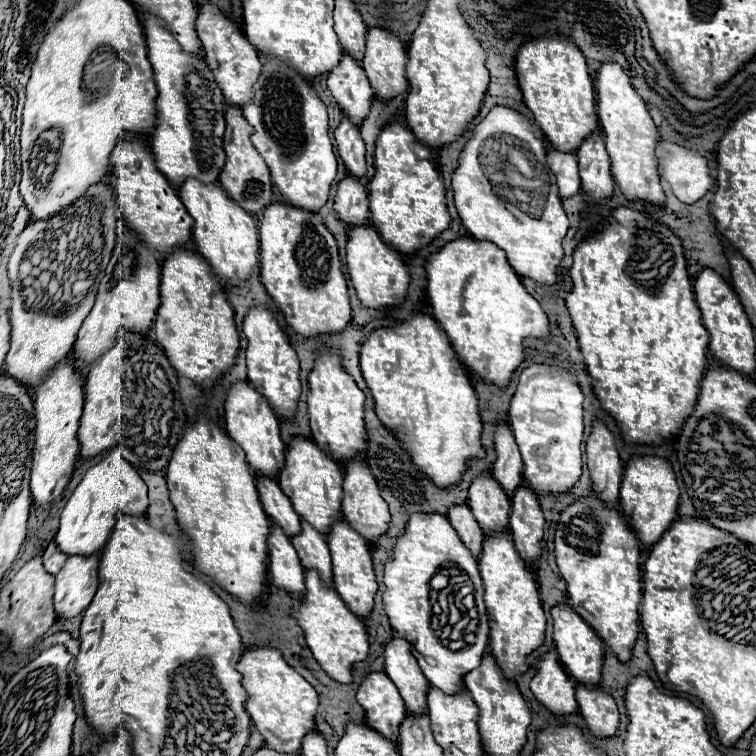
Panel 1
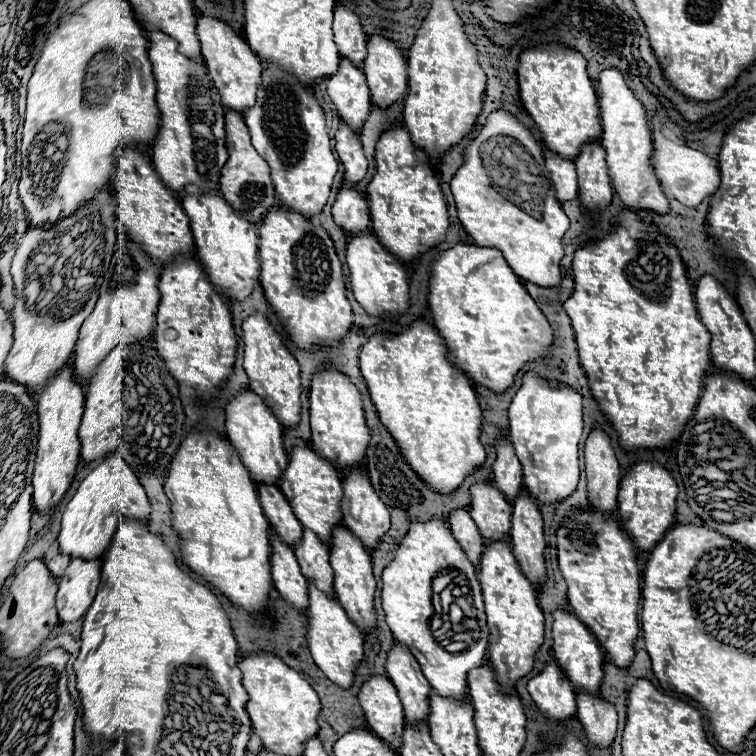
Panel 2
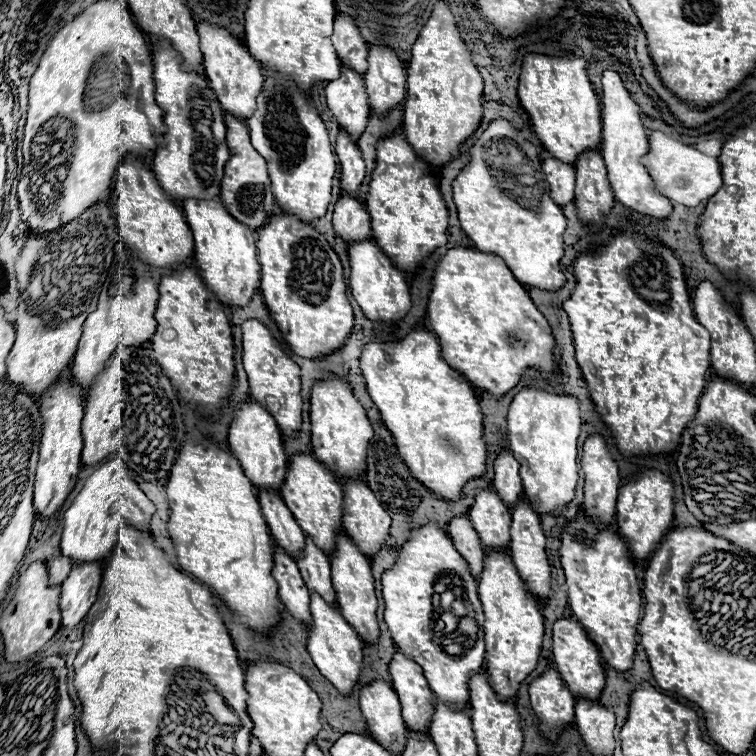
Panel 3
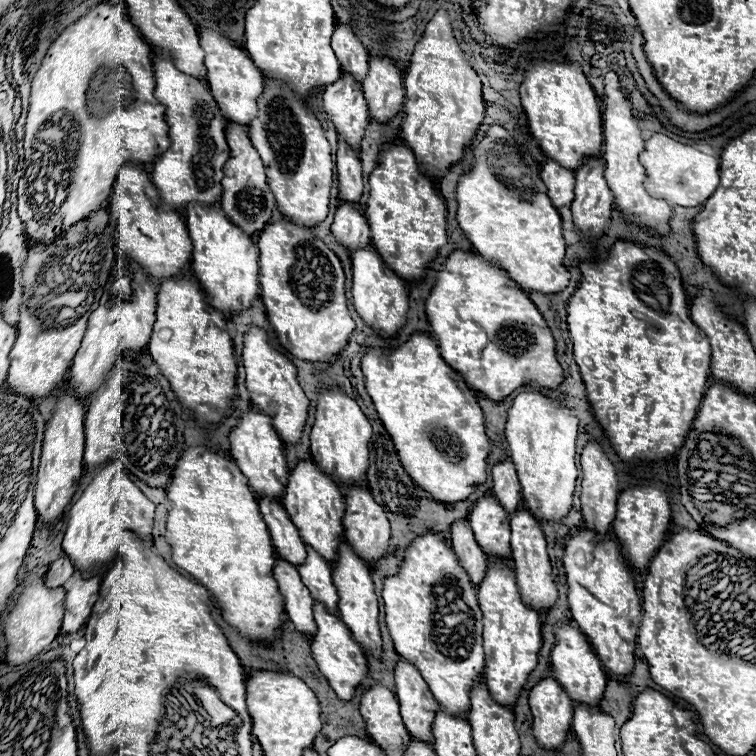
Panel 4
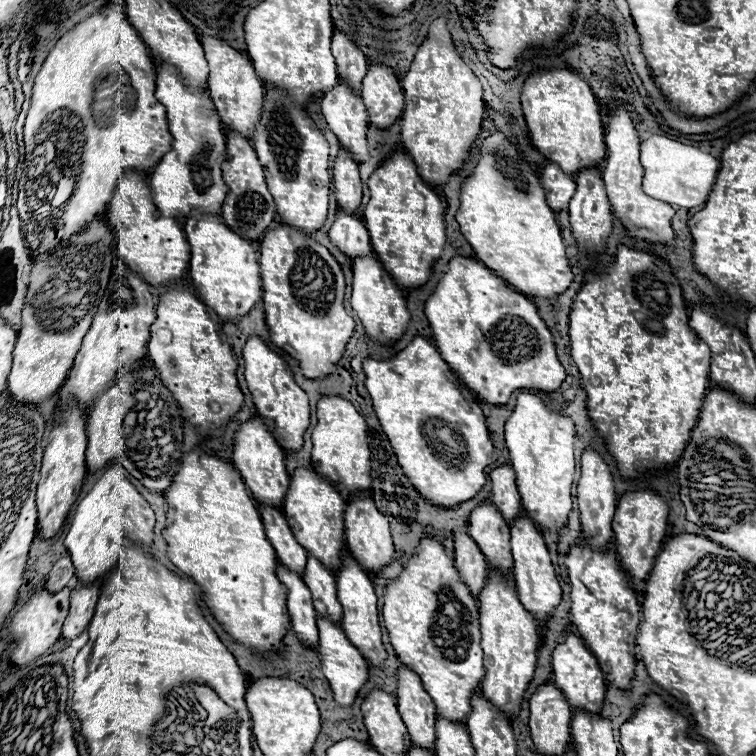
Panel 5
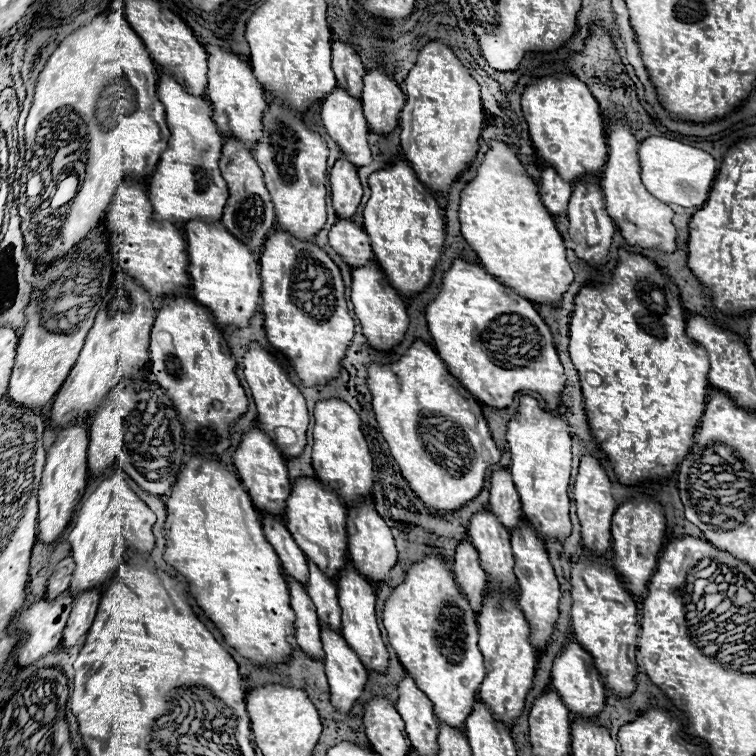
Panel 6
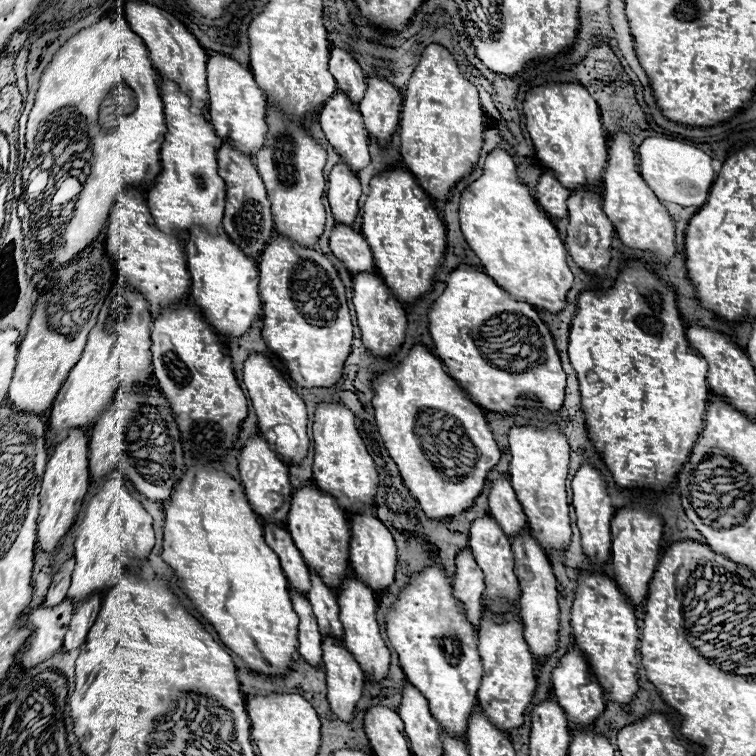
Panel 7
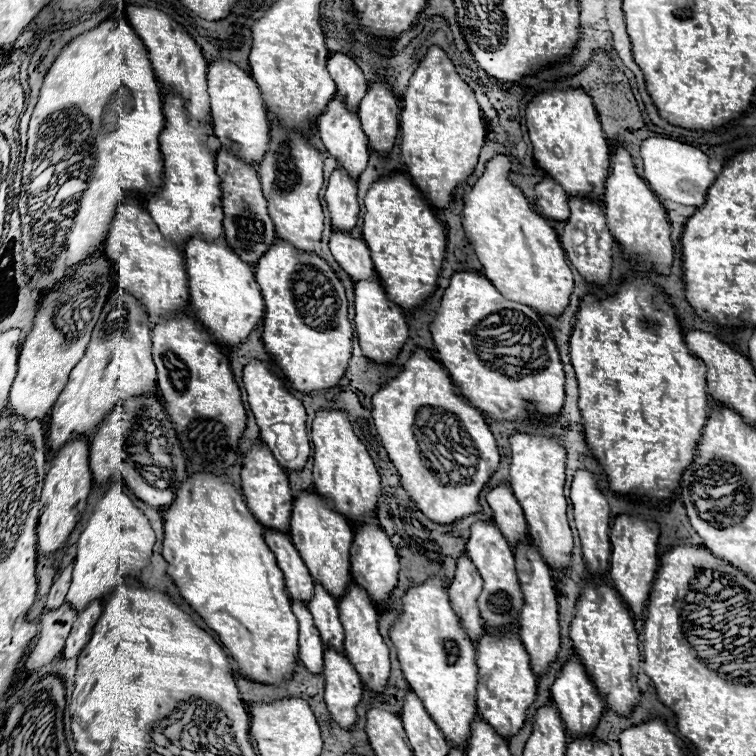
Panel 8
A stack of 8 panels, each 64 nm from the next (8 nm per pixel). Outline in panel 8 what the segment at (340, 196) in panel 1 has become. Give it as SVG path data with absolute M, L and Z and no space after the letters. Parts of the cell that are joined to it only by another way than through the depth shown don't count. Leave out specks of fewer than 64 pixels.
M334 230L330 238L330 250L336 262L344 268L344 272L350 274L352 280L360 280L360 276L376 274L366 242L352 238L350 232Z

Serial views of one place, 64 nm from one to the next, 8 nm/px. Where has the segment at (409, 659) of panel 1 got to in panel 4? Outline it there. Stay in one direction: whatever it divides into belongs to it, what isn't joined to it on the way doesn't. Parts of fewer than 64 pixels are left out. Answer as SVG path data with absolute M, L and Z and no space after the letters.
M398 658L394 668L396 680L396 696L400 702L400 714L408 732L416 740L432 742L432 720L434 714L440 710L440 704L428 690L428 684L420 676L414 664L408 664L404 658Z

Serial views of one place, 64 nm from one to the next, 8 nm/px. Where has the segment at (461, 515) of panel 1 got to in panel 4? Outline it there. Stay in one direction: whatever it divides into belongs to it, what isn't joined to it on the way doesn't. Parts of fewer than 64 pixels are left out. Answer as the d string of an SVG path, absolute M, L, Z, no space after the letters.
M458 520L450 528L452 548L460 556L460 564L464 564L464 570L468 572L472 584L480 584L484 578L484 568L488 568L488 556L478 546L472 528L466 520Z

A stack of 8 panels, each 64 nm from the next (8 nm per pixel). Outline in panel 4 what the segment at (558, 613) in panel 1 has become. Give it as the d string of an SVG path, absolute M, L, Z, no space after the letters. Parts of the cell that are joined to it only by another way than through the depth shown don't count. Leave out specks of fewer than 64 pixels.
M558 622L554 626L554 636L556 644L552 650L552 672L556 680L560 680L562 688L572 696L574 702L578 704L598 704L602 700L604 688L606 688L606 672L602 670L602 664L586 640L586 636L580 632L580 628L568 624L568 622Z

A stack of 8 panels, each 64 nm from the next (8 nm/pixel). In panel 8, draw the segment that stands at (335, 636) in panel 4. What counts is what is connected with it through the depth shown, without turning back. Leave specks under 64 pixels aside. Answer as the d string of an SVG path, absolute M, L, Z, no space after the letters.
M326 646L324 650L324 678L326 678L326 706L332 718L342 728L352 728L356 722L356 704L362 698L362 680L346 654Z

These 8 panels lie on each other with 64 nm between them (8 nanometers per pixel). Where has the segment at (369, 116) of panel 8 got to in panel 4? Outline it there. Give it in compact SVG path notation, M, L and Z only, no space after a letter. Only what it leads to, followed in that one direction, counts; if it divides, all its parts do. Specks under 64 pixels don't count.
M370 56L370 70L362 82L362 88L374 120L388 122L402 110L406 90L402 74L392 58Z

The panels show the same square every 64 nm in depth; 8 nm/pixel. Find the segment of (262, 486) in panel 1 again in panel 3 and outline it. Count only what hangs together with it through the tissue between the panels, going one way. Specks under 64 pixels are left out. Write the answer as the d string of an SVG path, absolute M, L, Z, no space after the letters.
M264 488L258 492L258 500L276 544L280 544L280 548L288 548L288 554L296 558L300 554L300 548L304 548L306 536L296 524L292 512L286 508L280 492Z

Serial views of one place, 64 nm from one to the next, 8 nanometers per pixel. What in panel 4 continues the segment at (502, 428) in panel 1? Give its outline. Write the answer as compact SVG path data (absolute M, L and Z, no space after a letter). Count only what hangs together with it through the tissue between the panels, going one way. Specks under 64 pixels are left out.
M510 458L498 462L492 468L492 478L494 478L494 488L492 492L496 492L496 496L500 496L500 504L504 504L504 508L508 508L508 512L516 512L522 494L520 494L520 482L516 476L516 468L512 464Z

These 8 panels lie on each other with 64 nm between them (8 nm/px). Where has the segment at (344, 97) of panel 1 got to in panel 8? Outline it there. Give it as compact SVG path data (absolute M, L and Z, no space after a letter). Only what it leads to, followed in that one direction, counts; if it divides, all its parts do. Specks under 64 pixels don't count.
M340 96L330 100L324 114L318 116L318 130L328 154L334 156L352 178L358 178L368 164L368 138L362 132L360 118L350 112Z

